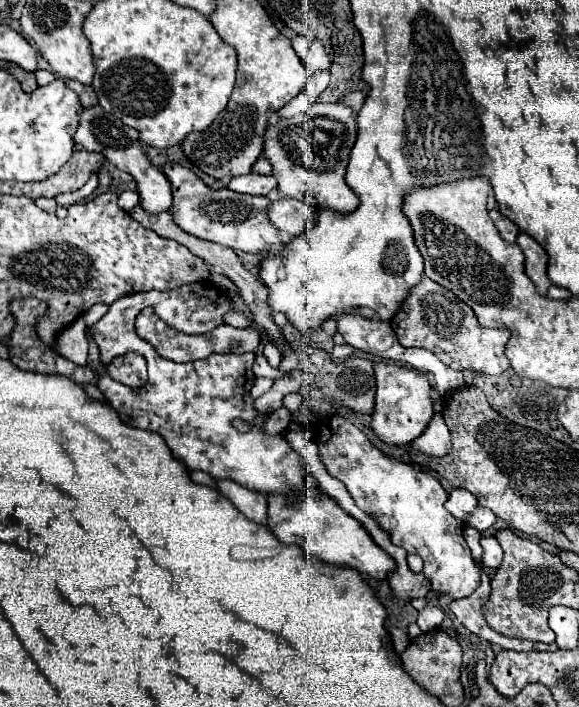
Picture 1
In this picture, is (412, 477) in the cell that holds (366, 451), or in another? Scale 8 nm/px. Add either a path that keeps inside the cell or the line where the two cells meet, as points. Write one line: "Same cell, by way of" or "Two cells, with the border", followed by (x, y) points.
Same cell, by way of (383, 475)

